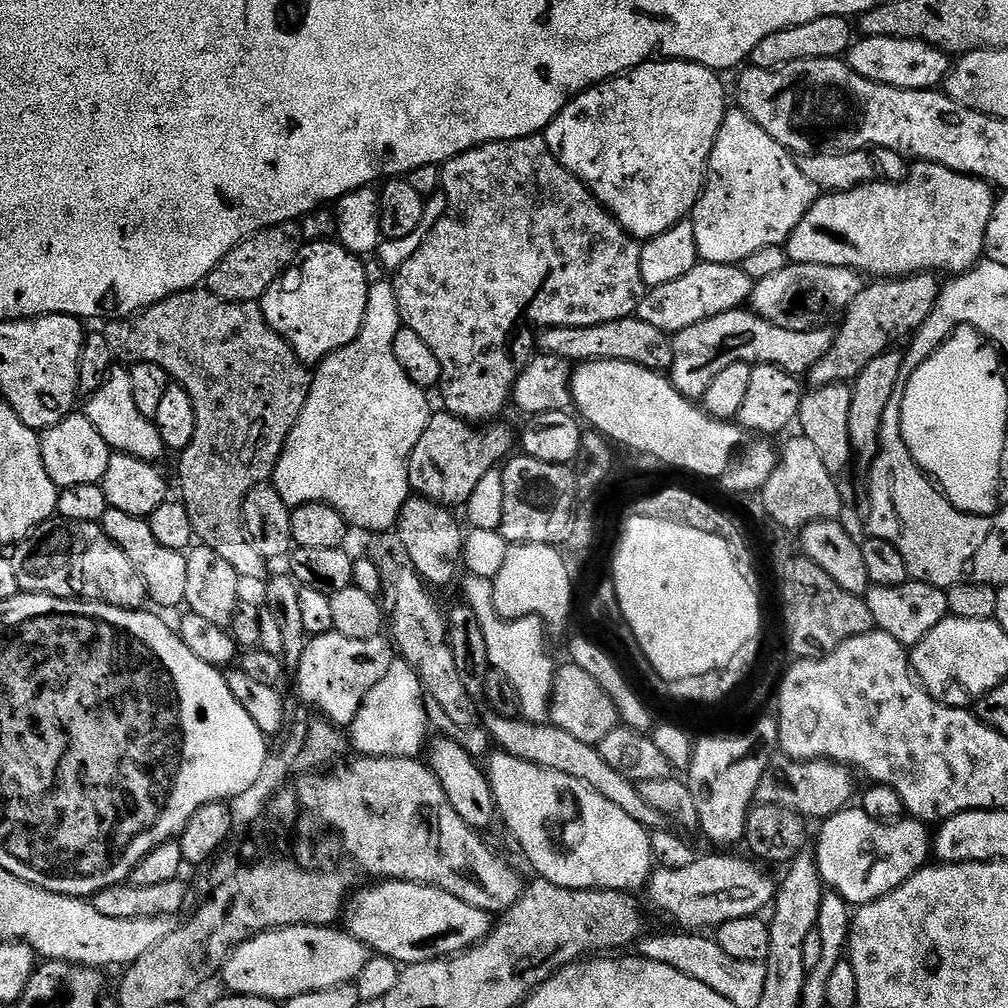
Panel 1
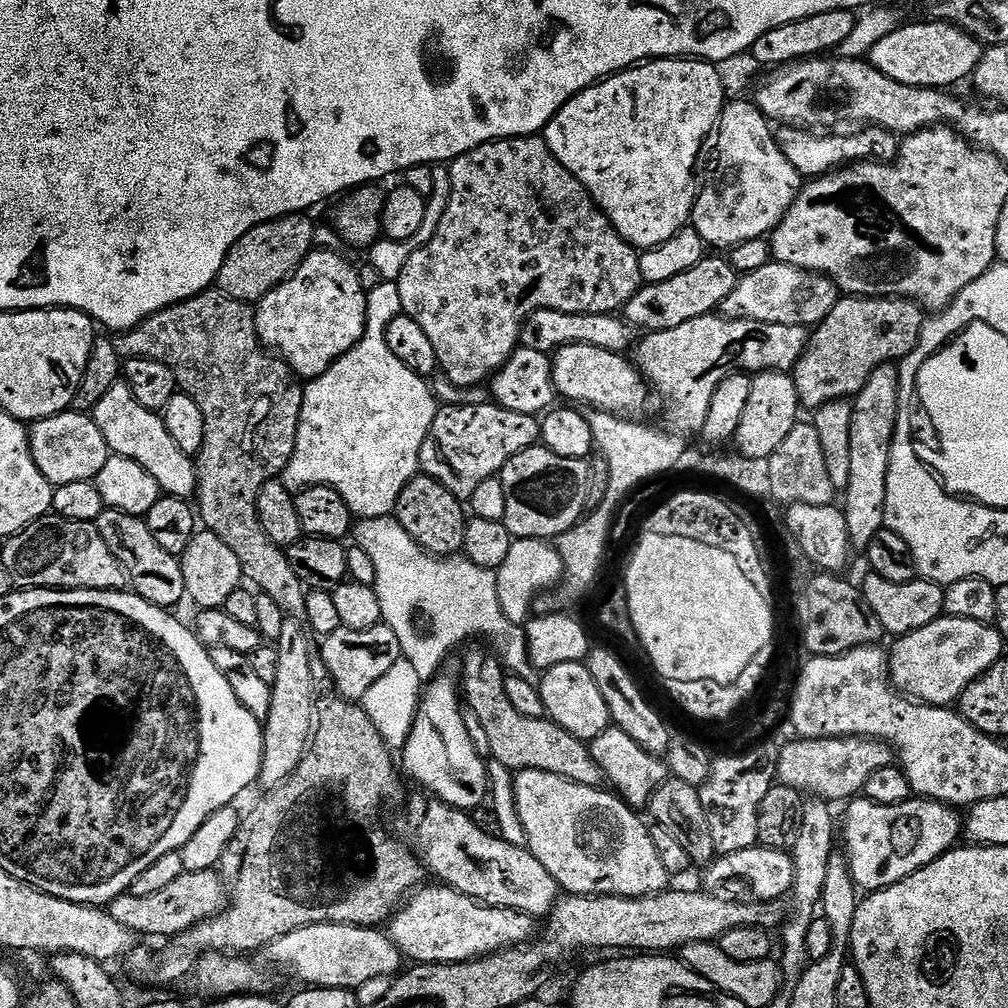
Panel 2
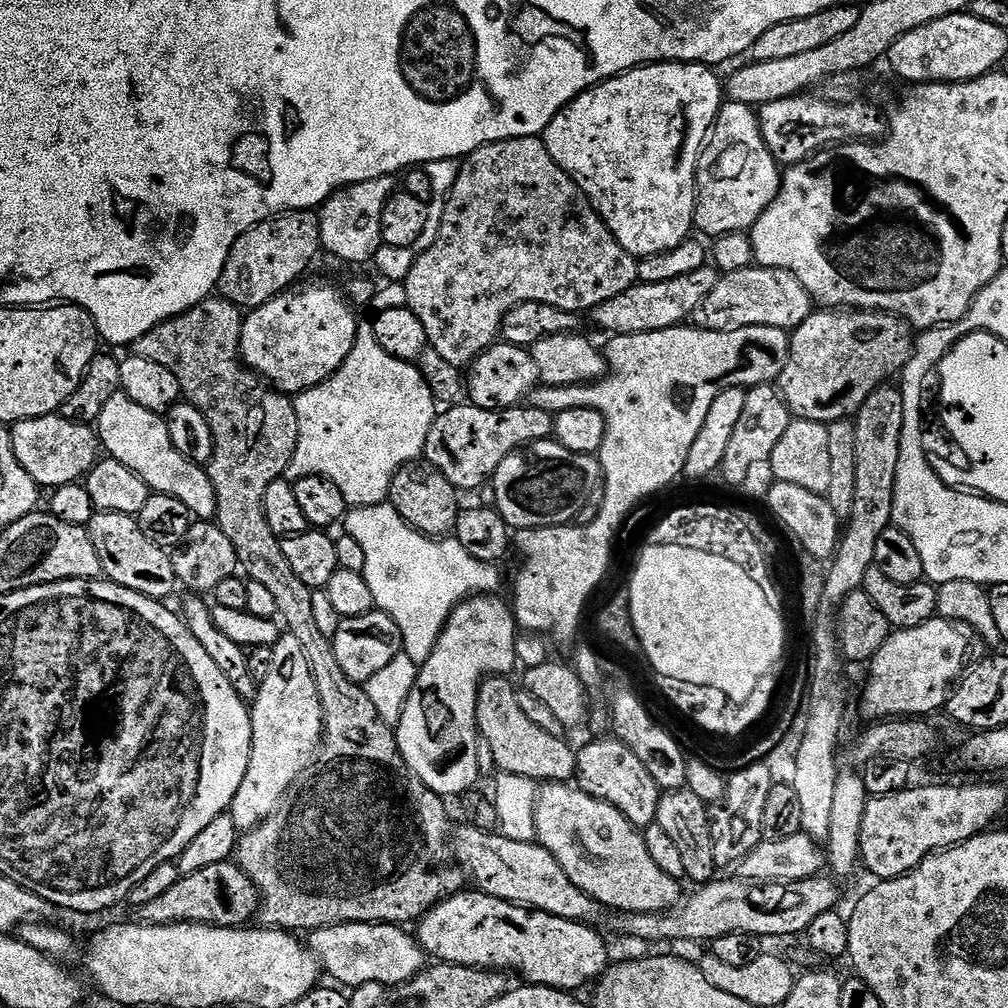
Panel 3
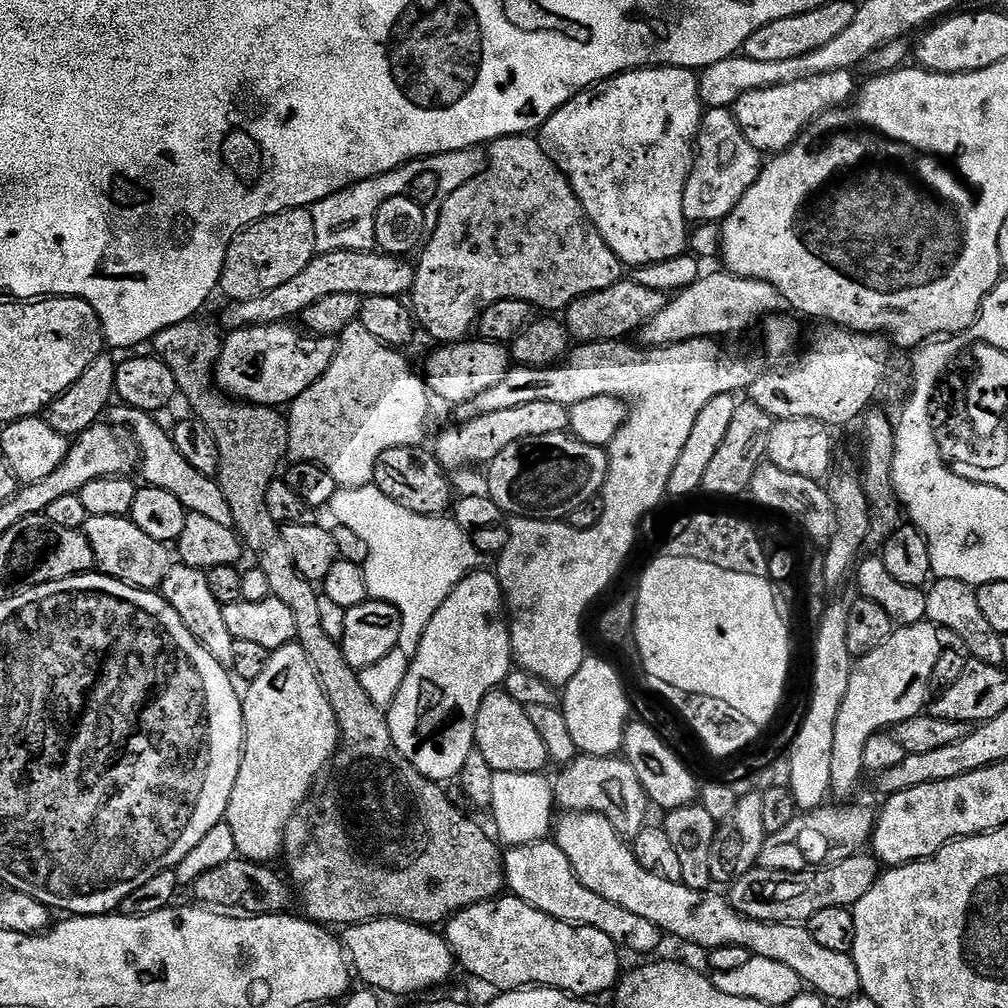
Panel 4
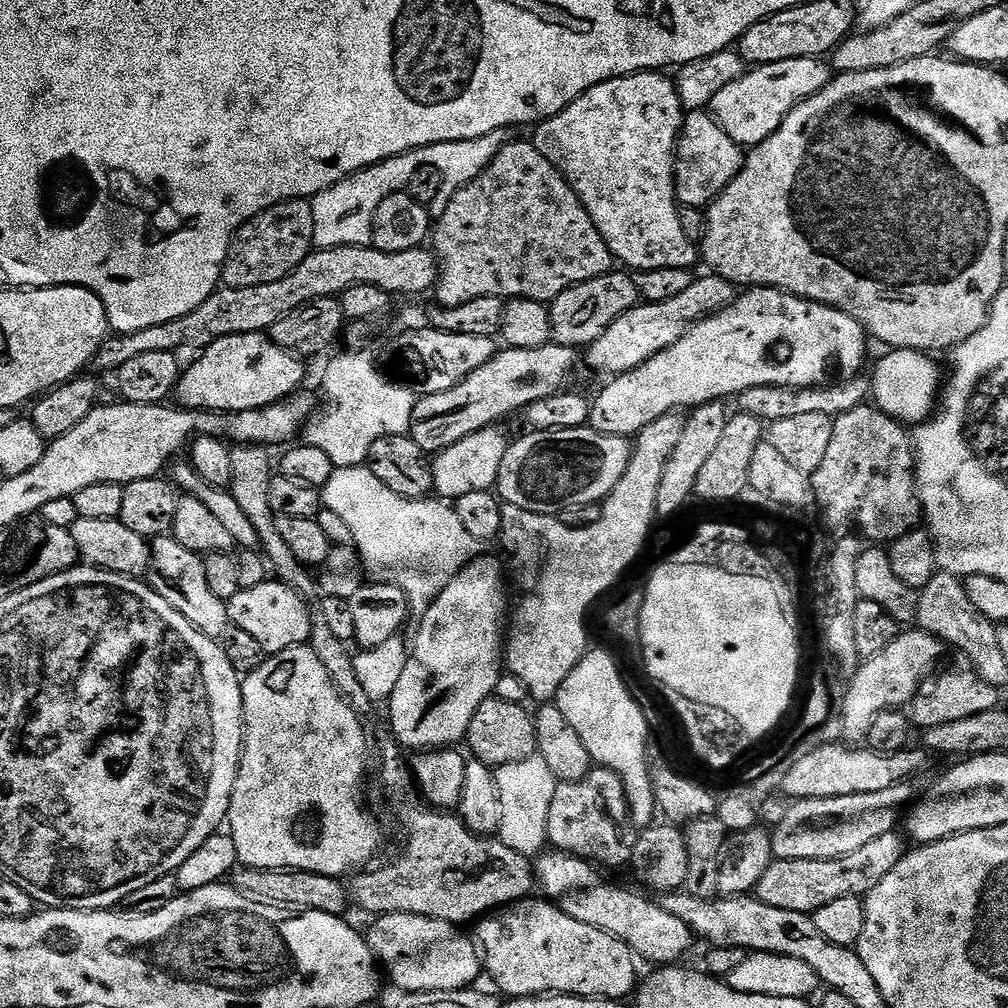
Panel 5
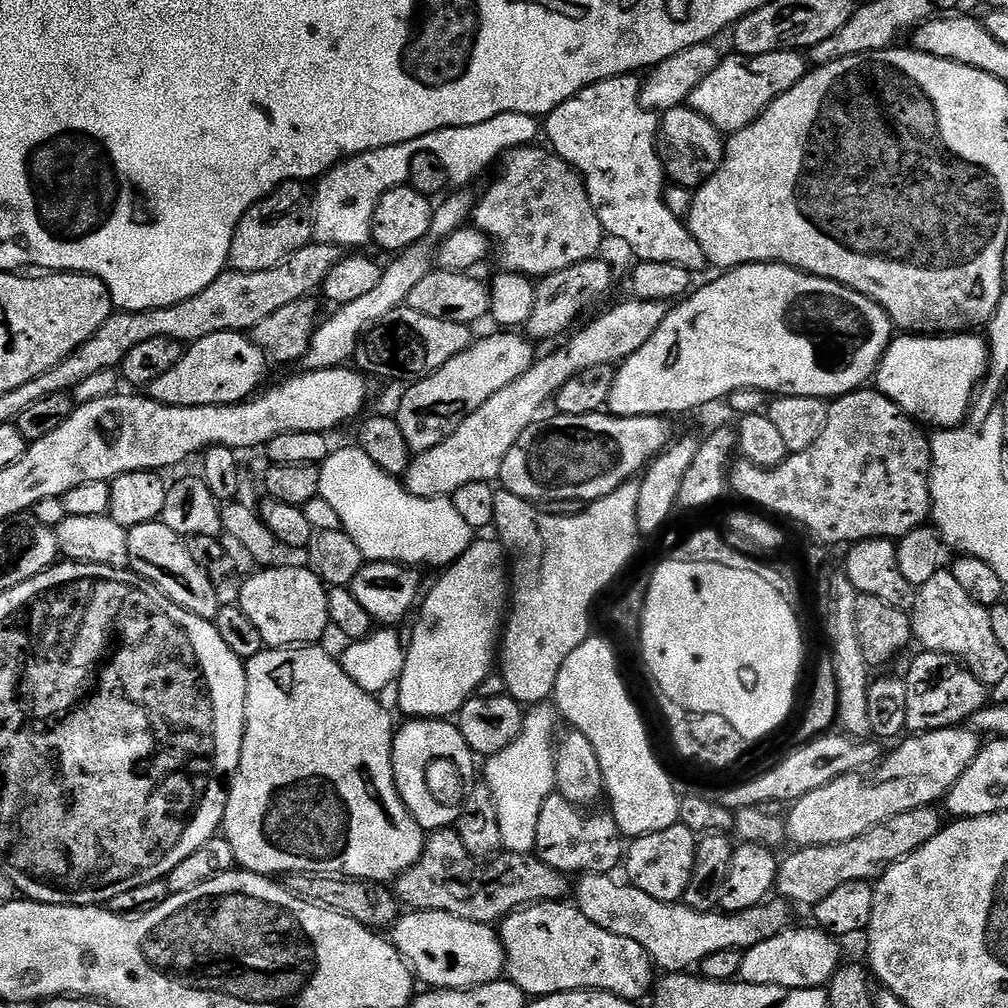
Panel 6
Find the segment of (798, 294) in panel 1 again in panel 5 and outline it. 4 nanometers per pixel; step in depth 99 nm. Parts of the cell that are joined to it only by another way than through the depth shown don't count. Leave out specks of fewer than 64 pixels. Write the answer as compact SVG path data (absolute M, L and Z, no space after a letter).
M707 274L701 278L693 279L690 290L678 294L678 298L670 298L666 302L650 304L641 302L632 308L622 318L618 318L593 342L587 345L588 364L596 372L605 372L605 377L615 378L624 372L642 366L654 354L674 346L686 334L692 325L703 320L704 317L728 307L734 299L734 286L729 280L721 276Z

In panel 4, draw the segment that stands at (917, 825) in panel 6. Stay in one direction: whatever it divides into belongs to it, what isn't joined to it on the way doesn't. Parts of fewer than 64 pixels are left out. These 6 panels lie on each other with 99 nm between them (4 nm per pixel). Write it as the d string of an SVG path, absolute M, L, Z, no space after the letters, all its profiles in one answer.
M857 854L845 860L825 863L823 866L808 866L803 870L788 872L770 870L757 866L730 886L732 905L752 920L791 924L807 922L818 910L830 910L830 906L852 908L876 885L882 875L882 865L875 855Z

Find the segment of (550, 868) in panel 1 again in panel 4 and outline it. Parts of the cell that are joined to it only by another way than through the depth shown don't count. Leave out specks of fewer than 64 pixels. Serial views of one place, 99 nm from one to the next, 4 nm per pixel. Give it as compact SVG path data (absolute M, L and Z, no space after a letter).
M569 812L563 813L564 817L557 819L554 824L554 842L566 854L574 874L594 894L602 894L610 902L630 910L630 914L638 914L638 918L646 918L646 922L654 922L661 933L677 936L688 944L697 944L703 950L721 948L722 946L742 946L750 950L753 956L762 958L774 958L776 962L782 962L782 966L790 966L794 974L811 991L819 992L829 1001L841 1000L847 1002L855 996L861 995L860 979L858 978L858 966L854 958L846 952L838 950L826 950L818 942L814 942L814 934L808 932L803 923L775 924L774 922L762 922L743 916L727 895L715 896L715 891L699 892L690 890L686 885L674 880L667 880L658 874L648 872L646 866L638 862L633 845L625 837L617 832L616 828L605 818L603 812Z

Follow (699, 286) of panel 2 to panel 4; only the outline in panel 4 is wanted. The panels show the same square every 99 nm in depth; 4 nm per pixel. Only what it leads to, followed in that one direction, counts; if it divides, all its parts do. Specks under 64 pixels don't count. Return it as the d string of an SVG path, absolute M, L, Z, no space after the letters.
M621 278L614 286L610 286L601 292L595 292L589 296L579 296L573 304L569 304L566 309L566 327L569 337L576 342L599 342L602 340L624 340L631 334L639 333L654 314L661 313L662 309L668 305L669 297L658 290L650 290L650 286L638 286L634 278Z

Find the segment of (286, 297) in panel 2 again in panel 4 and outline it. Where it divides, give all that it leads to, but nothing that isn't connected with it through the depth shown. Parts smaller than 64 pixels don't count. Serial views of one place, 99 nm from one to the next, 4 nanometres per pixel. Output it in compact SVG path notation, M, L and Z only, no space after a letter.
M284 322L256 324L229 331L220 349L220 361L216 363L215 387L253 406L291 405L326 374L335 357L337 341L332 338L300 340L299 334L288 326Z

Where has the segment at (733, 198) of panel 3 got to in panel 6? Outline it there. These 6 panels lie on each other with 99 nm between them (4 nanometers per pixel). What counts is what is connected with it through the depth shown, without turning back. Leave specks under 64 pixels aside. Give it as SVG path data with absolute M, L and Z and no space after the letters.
M681 106L663 113L658 147L667 179L673 185L695 190L720 169L720 163L724 161L726 140L711 122L702 118L702 114L698 114L691 106Z

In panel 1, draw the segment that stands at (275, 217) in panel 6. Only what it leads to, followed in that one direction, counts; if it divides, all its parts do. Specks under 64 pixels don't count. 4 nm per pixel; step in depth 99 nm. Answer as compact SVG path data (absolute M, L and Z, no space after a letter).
M284 226L274 228L266 228L262 232L249 236L247 240L242 241L234 250L230 250L230 254L226 254L226 258L222 258L222 262L218 262L215 270L209 274L206 281L207 291L211 292L219 300L226 301L227 304L246 304L256 302L267 292L268 287L276 281L279 276L283 276L287 268L291 268L298 256L298 243L294 237L288 233L289 229Z

